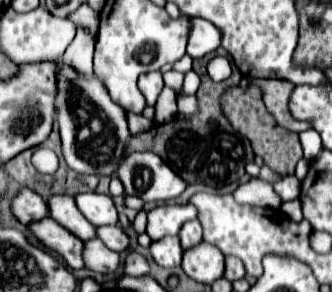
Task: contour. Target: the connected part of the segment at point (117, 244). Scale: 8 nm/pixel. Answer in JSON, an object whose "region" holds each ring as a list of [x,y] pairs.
{"region":[[[98,227],[98,239],[112,251],[124,253],[130,249],[130,237],[124,233],[122,227]]]}

